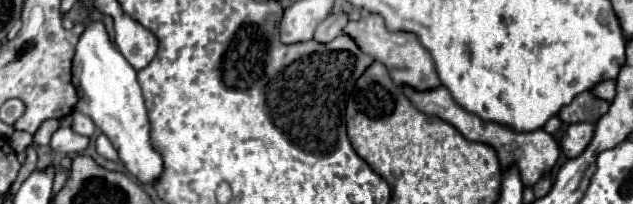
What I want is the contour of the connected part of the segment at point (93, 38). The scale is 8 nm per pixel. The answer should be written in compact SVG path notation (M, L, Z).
M90 22L86 26L86 32L76 46L72 76L76 88L80 90L80 100L74 110L90 114L94 124L110 138L118 150L120 162L132 176L138 178L138 182L156 184L164 172L164 160L150 140L150 120L146 114L140 84L136 80L136 70L126 62L118 48L112 46L102 22Z

